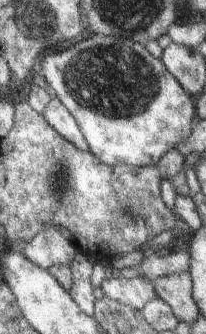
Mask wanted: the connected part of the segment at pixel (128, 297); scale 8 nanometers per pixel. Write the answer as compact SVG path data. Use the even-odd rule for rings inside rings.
M119 276L117 279L105 277L101 288L106 297L134 309L142 309L148 301L152 301L157 296L153 281L143 276L134 278Z

